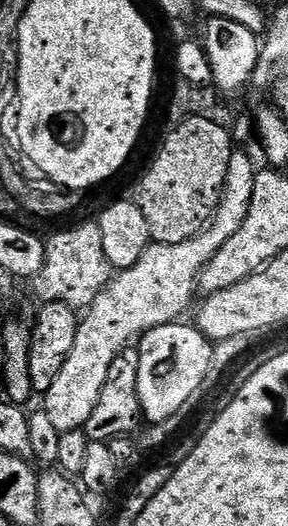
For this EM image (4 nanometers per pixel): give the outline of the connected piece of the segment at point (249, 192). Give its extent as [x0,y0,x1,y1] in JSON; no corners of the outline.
[41,152,257,434]

